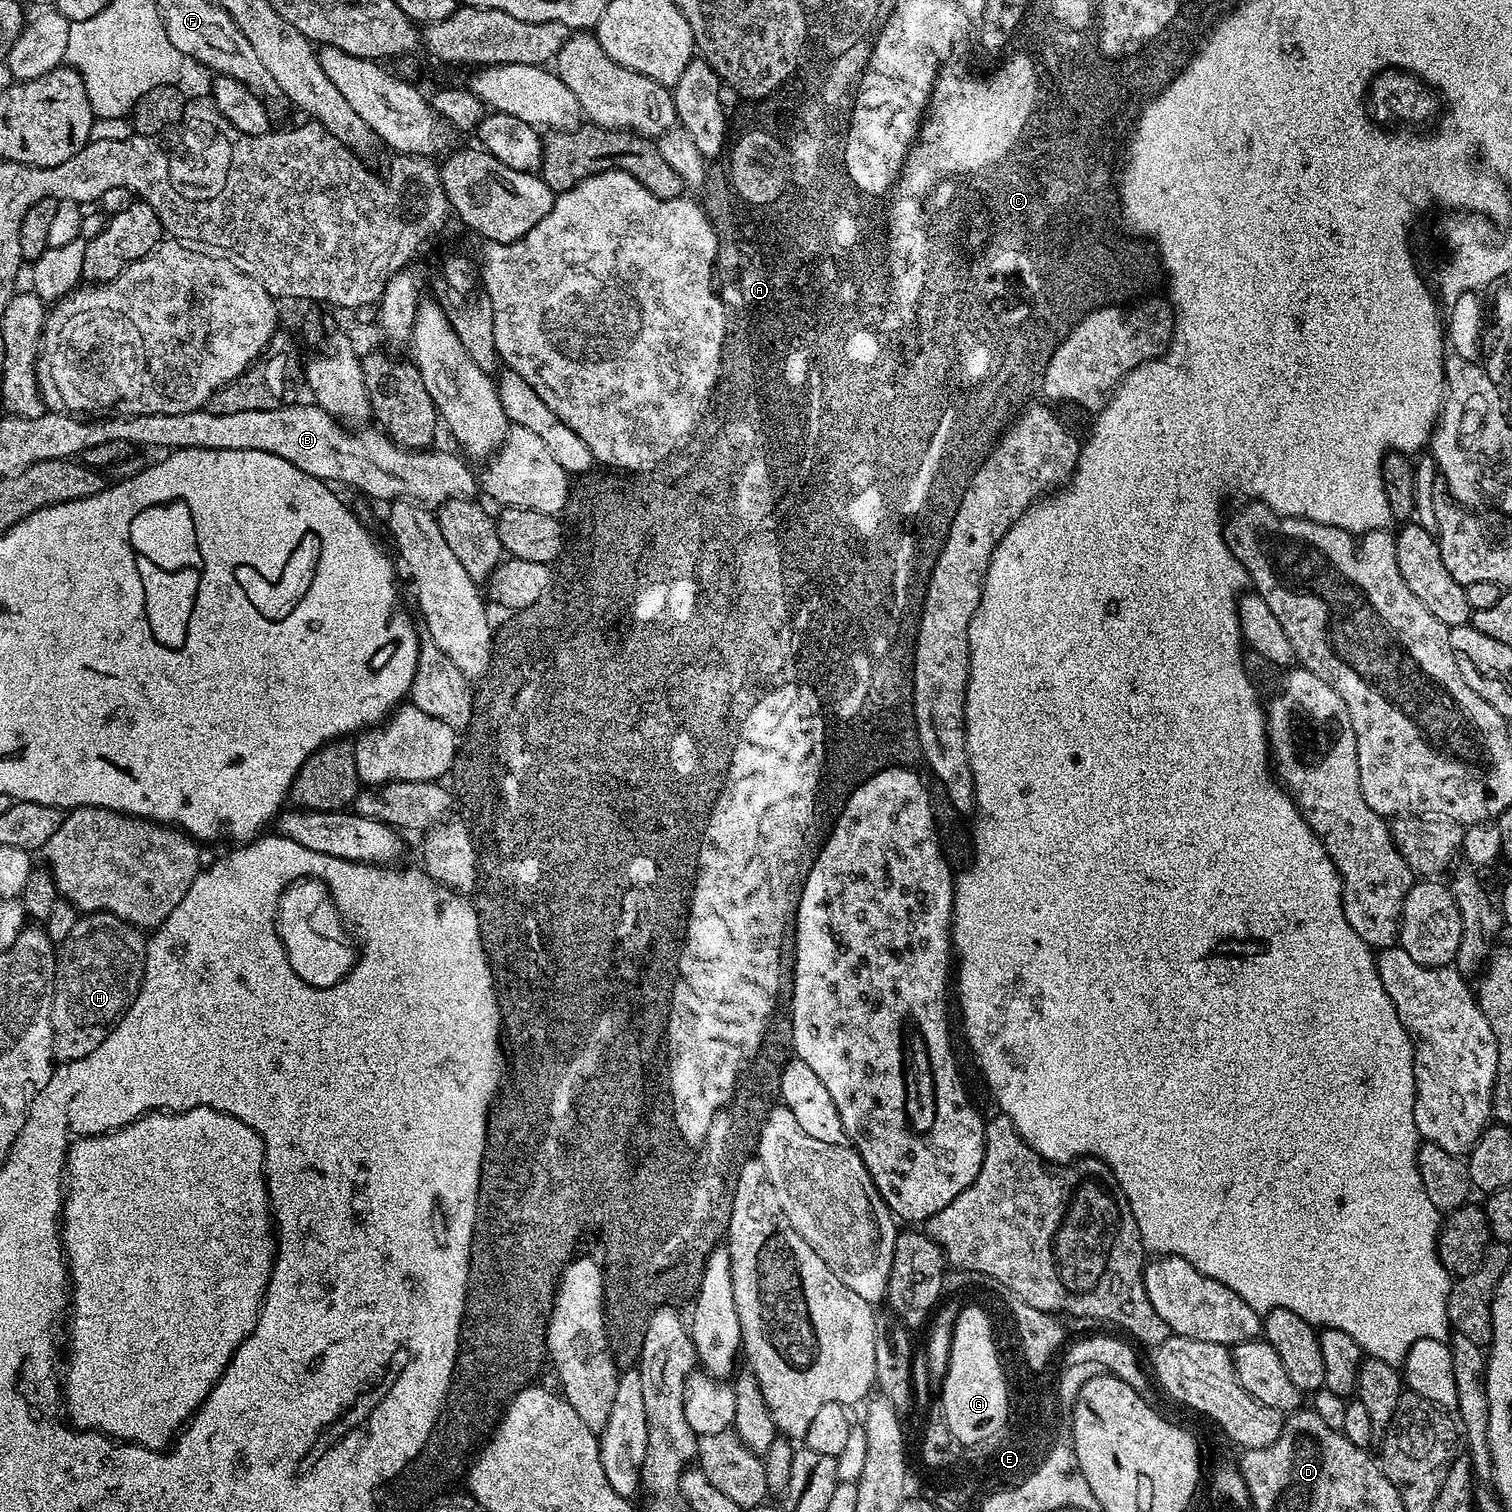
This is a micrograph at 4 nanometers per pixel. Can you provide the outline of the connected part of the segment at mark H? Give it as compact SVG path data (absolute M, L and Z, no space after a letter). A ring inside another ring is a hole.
M90 912L76 919L70 934L58 944L58 951L55 953L56 973L50 1006L50 1026L54 1038L52 1054L57 1061L67 1062L86 1058L86 1054L98 1050L100 1043L124 1017L126 1010L140 992L140 983L144 981L147 949L145 933L114 914Z

